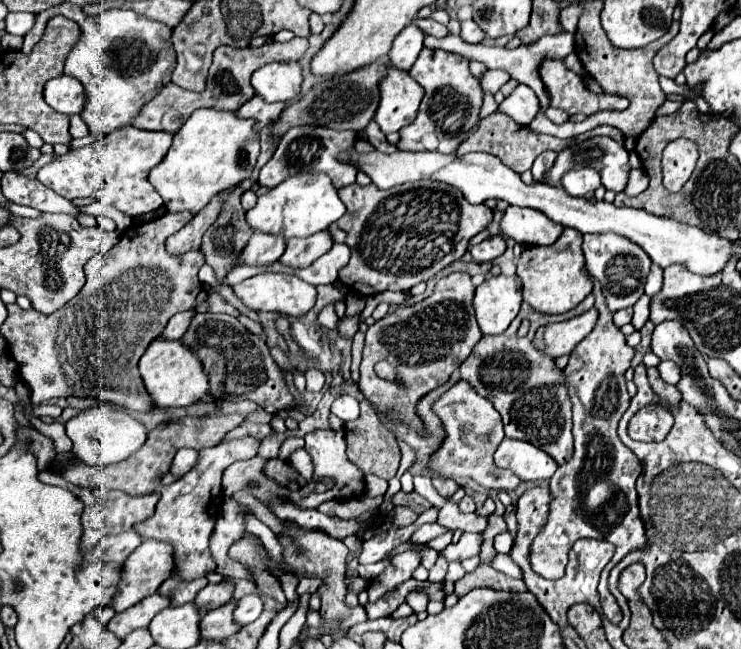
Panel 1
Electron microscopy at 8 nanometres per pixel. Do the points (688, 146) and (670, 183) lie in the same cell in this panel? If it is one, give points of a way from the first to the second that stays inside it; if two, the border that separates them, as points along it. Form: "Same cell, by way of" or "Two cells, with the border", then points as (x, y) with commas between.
Same cell, by way of (681, 154), (678, 170)

